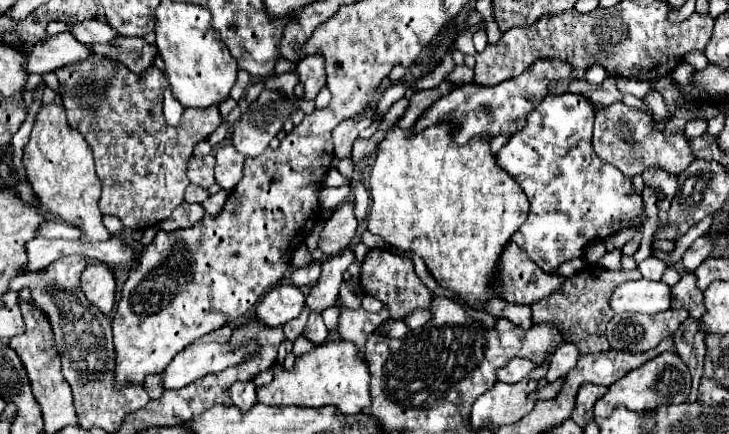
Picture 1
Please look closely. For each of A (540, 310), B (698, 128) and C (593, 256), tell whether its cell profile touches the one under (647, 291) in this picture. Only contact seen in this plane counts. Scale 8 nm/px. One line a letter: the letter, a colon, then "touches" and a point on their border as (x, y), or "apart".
A: touches (612, 292)
B: apart
C: apart

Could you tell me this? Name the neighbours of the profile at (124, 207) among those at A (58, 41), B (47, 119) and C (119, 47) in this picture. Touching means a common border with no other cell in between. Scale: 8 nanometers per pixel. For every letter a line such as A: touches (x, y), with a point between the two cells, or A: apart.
A: touches (74, 62)
B: touches (91, 152)
C: touches (123, 63)

